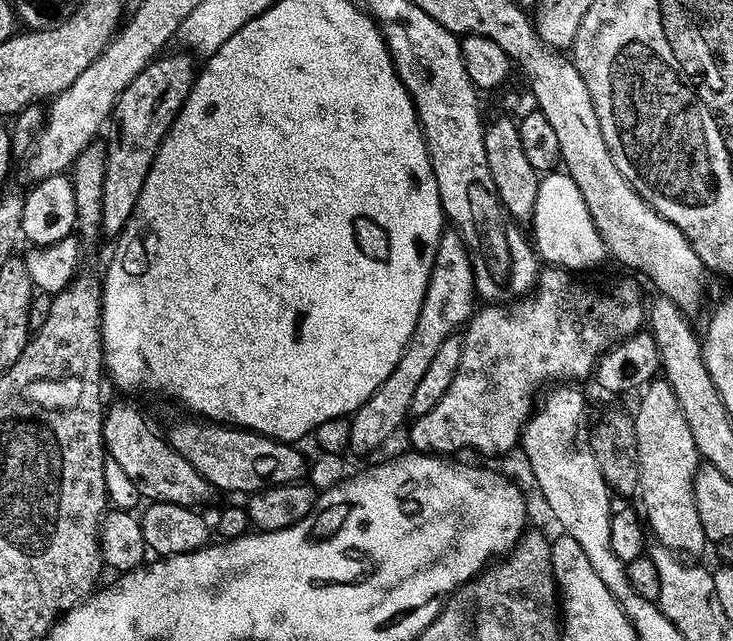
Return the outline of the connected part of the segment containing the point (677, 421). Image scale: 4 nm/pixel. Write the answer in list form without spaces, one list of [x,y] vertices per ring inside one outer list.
[[[655,379],[643,396],[640,413],[637,411],[634,416],[642,470],[638,500],[644,503],[642,512],[647,527],[652,536],[656,535],[659,547],[668,548],[684,558],[696,558],[692,556],[700,556],[710,548],[695,504],[696,476],[702,467],[700,451],[667,379]]]

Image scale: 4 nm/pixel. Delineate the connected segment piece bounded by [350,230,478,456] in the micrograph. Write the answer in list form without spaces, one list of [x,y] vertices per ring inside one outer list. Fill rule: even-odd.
[[[445,231],[438,246],[434,270],[430,274],[426,298],[422,302],[422,314],[418,314],[418,326],[414,326],[408,349],[402,354],[398,366],[394,366],[394,374],[390,374],[390,378],[386,378],[380,389],[351,417],[351,451],[356,451],[360,456],[368,456],[371,452],[378,451],[387,440],[394,439],[396,431],[404,423],[409,423],[414,394],[422,383],[422,377],[430,371],[438,350],[446,338],[457,335],[477,311],[476,275],[468,248],[459,232]]]

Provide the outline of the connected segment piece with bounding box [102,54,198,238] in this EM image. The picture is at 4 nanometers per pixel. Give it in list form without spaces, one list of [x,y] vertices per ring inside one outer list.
[[[161,55],[152,61],[134,82],[130,82],[127,90],[121,94],[116,109],[112,111],[110,130],[112,133],[106,137],[108,145],[108,161],[106,162],[106,186],[102,186],[102,232],[105,237],[118,238],[126,230],[134,210],[138,206],[138,198],[142,198],[142,190],[146,186],[146,178],[150,178],[150,170],[158,158],[164,139],[170,134],[174,122],[180,117],[180,111],[186,106],[186,102],[192,93],[192,87],[196,85],[198,64],[191,55],[168,56]]]

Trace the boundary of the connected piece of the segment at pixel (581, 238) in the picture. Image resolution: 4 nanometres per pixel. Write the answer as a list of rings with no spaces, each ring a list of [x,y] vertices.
[[[557,170],[540,182],[536,212],[531,227],[536,227],[534,247],[543,263],[553,268],[566,268],[573,274],[584,274],[596,268],[606,258],[604,240],[595,226],[582,190],[571,176]]]

